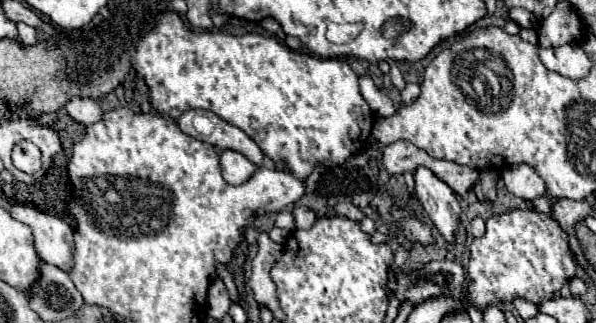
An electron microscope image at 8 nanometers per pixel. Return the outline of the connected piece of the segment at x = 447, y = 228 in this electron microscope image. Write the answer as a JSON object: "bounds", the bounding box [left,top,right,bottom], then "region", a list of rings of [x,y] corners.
{"bounds":[414,167,462,243],"region":[[[418,167],[414,179],[416,179],[416,197],[422,203],[424,211],[428,213],[430,221],[448,243],[454,243],[462,213],[454,191],[444,181],[434,177],[430,169],[424,167]]]}

